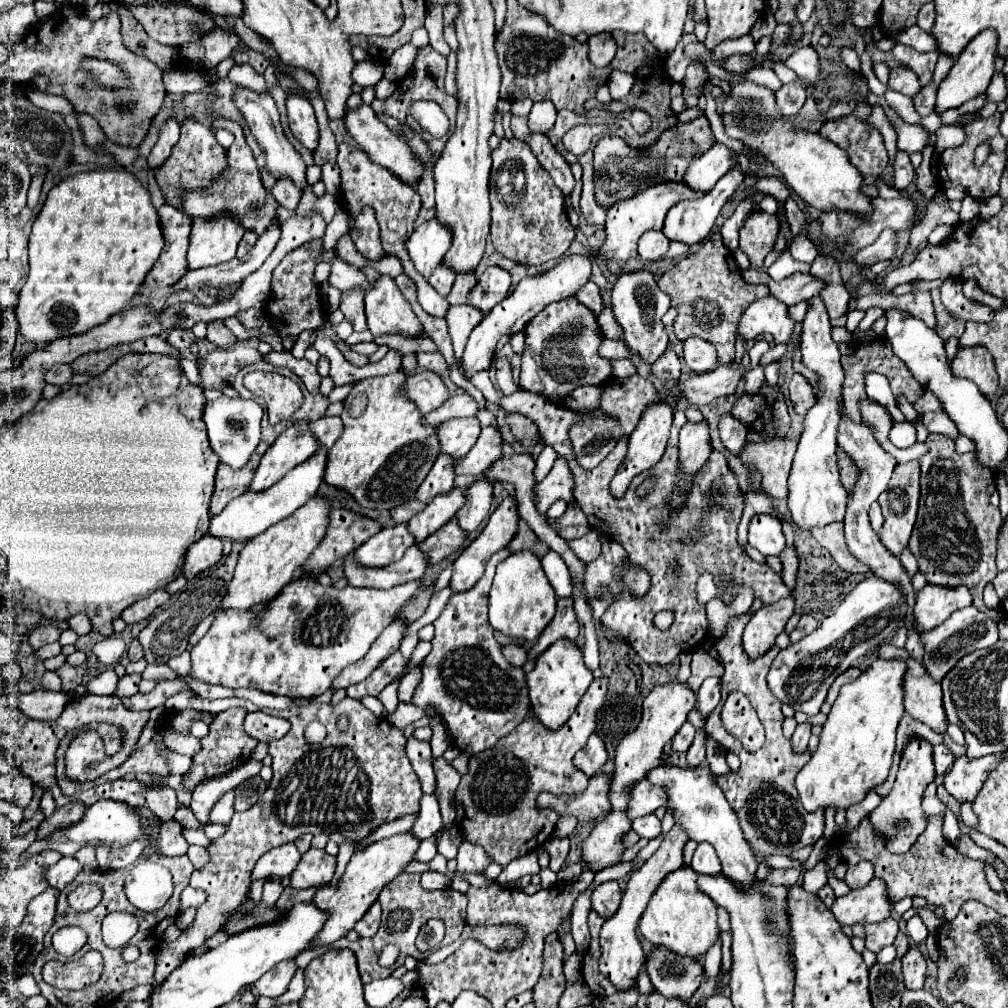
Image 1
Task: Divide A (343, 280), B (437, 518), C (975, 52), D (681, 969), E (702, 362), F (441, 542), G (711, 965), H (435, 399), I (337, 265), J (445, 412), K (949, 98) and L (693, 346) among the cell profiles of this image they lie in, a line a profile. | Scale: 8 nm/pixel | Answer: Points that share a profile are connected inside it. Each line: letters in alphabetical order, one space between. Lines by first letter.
A I
B
C K
D
E L
F
G
H
J

